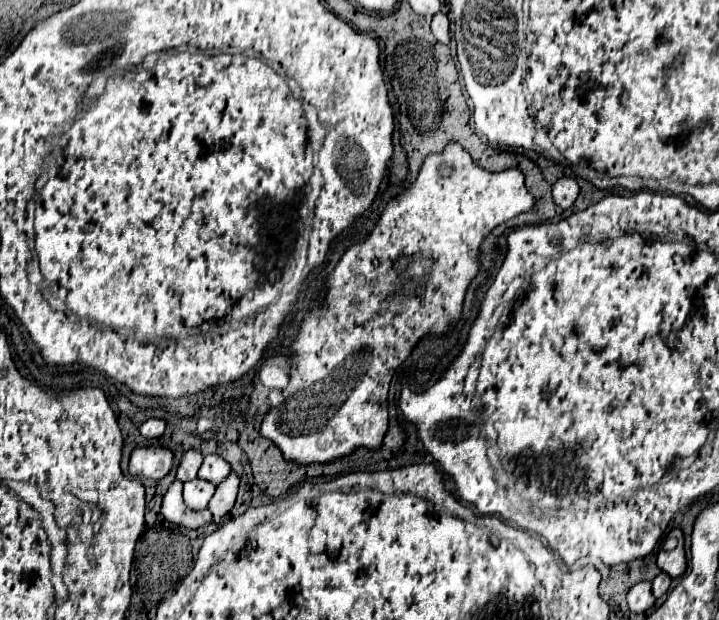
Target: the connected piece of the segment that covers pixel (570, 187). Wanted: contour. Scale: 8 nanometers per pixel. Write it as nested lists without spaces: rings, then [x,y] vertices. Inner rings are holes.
[[[564,176],[564,178],[556,180],[556,184],[552,184],[552,198],[554,198],[556,206],[566,210],[574,204],[576,196],[578,196],[578,184],[574,178]]]

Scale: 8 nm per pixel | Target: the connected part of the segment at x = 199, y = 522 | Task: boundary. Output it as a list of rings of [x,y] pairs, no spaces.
[[[176,480],[168,492],[164,494],[164,502],[162,502],[162,514],[168,522],[176,524],[176,526],[186,526],[186,528],[200,528],[212,522],[212,514],[208,510],[202,512],[192,512],[184,506],[182,500],[182,482]]]

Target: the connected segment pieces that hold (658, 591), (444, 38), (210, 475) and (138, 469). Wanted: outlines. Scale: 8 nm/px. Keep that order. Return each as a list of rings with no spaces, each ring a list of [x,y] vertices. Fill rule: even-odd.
[[[660,572],[660,574],[652,580],[652,592],[654,592],[654,596],[660,598],[660,596],[670,588],[670,582],[672,582],[672,578],[670,578],[666,572]]]
[[[438,12],[434,18],[432,18],[432,34],[436,36],[438,42],[442,44],[450,44],[450,20],[446,14]]]
[[[208,454],[208,456],[204,456],[204,462],[198,470],[198,478],[218,486],[224,482],[224,478],[228,478],[230,472],[232,472],[232,468],[224,458],[220,458],[218,454]]]
[[[162,446],[136,448],[130,458],[130,474],[136,478],[162,480],[174,466],[174,452]]]

